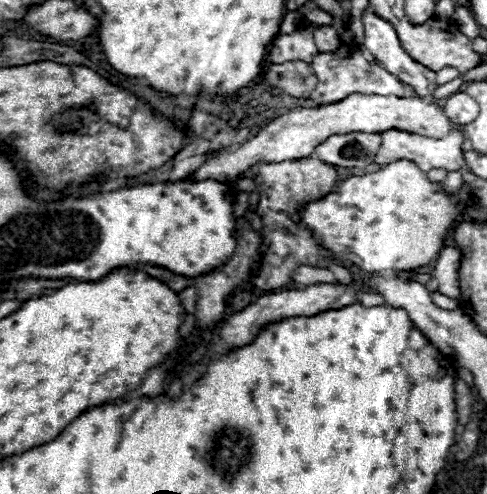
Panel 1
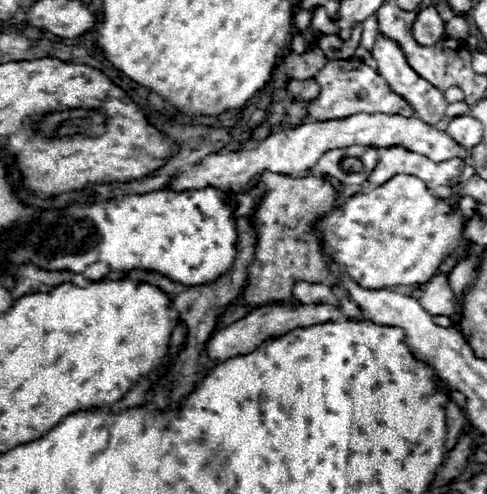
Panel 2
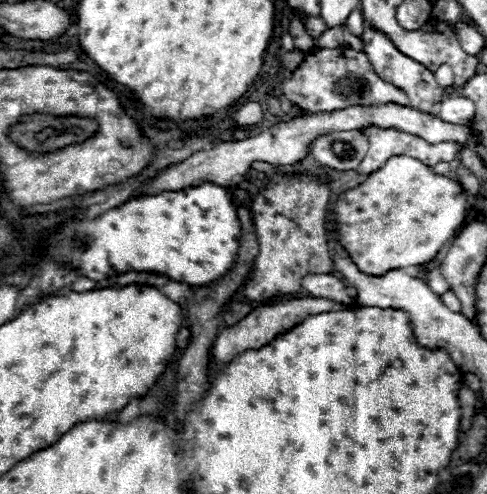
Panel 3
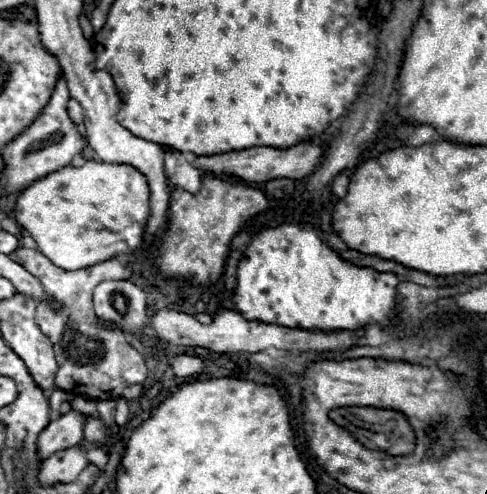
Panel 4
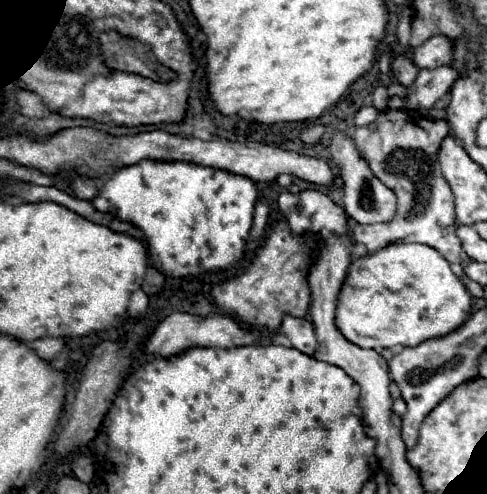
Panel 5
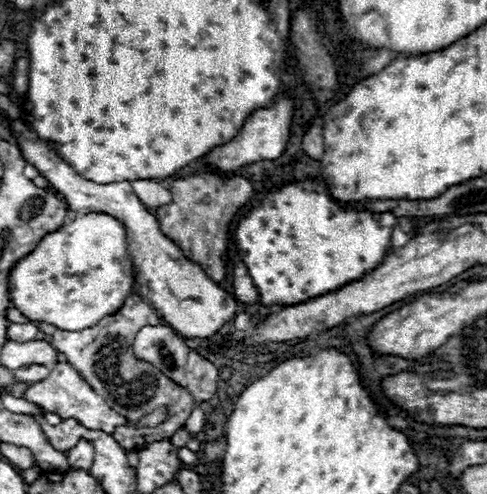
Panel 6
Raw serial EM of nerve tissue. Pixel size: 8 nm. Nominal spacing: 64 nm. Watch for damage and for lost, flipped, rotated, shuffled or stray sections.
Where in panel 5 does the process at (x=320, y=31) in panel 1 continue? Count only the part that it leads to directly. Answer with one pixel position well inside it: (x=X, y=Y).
(x=405, y=70)

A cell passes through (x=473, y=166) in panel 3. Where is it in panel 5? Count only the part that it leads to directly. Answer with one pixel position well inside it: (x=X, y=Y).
(x=479, y=273)

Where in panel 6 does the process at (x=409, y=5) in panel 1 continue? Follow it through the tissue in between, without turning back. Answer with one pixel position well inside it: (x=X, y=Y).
(x=80, y=457)

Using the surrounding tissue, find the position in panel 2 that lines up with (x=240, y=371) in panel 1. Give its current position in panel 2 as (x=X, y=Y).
(x=231, y=378)

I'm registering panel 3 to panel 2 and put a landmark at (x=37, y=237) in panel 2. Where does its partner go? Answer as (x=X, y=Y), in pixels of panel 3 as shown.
(x=38, y=242)

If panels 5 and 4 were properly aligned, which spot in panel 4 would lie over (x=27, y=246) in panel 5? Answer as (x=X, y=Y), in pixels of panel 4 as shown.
(x=459, y=228)

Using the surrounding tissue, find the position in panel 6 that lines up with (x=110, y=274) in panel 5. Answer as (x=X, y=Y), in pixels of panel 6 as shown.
(x=350, y=163)

